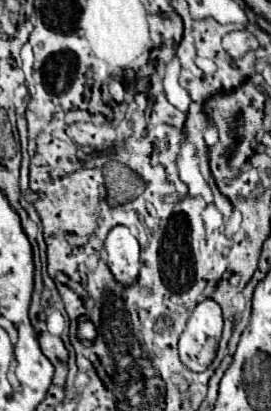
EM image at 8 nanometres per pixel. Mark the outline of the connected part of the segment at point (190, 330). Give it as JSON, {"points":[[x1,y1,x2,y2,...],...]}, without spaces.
{"points":[[204,299,191,312,185,331,179,337,179,357,191,371,205,371,215,359,223,330,220,306]]}

